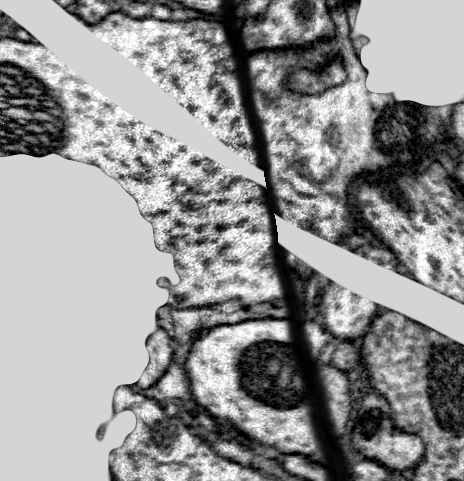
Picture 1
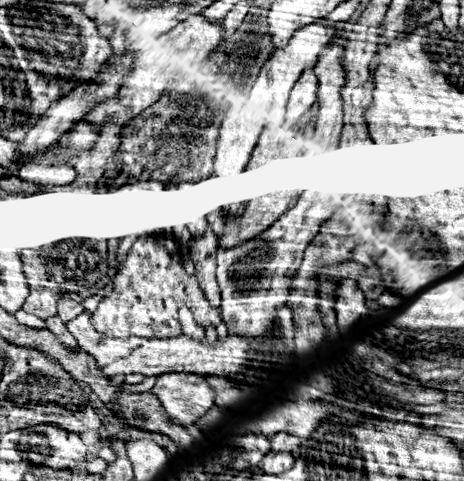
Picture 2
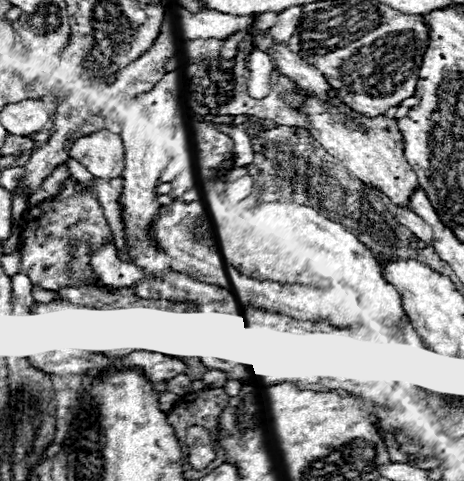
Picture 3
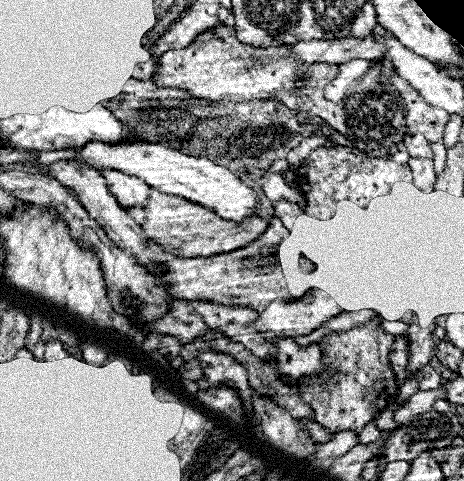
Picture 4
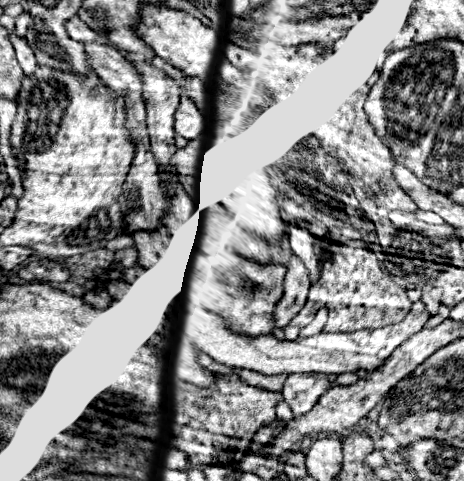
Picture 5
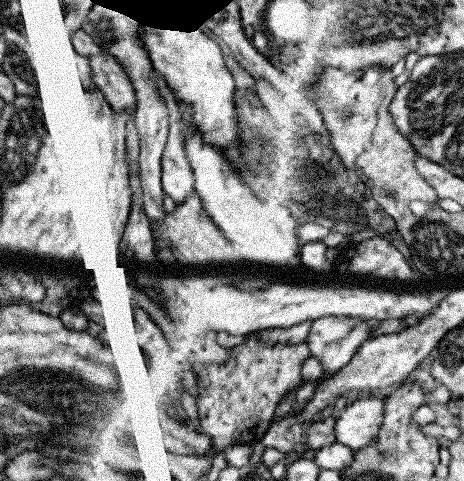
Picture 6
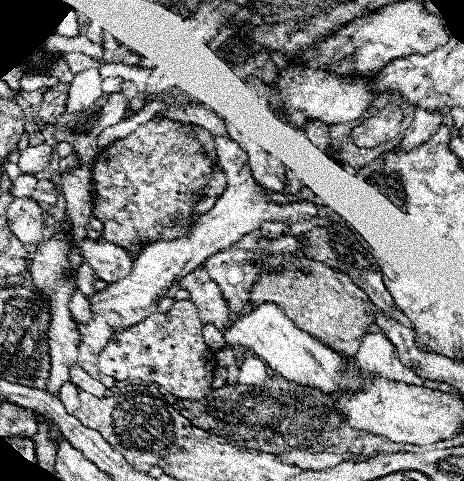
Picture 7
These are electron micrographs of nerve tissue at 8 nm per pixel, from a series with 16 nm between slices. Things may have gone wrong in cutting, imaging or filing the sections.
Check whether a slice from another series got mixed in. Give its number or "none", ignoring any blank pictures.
1

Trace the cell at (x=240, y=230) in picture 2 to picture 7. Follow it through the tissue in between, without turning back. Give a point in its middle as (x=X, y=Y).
(x=333, y=304)

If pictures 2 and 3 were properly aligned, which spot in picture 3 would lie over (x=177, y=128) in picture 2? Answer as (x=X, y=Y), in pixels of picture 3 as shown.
(x=304, y=168)

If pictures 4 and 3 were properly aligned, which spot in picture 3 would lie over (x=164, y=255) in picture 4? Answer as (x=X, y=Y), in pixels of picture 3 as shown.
(x=259, y=284)

